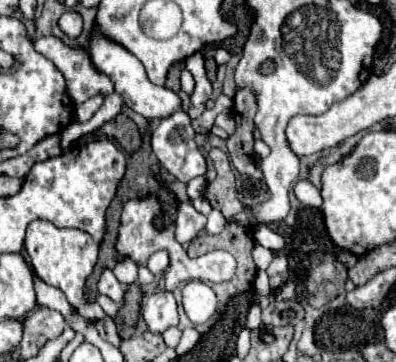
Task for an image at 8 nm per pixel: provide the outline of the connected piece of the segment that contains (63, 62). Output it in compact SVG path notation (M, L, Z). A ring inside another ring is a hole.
M43 36L35 40L35 50L49 58L63 72L67 80L67 92L77 106L97 94L109 96L113 92L111 80L93 68L93 62L85 50L71 48L55 36Z

